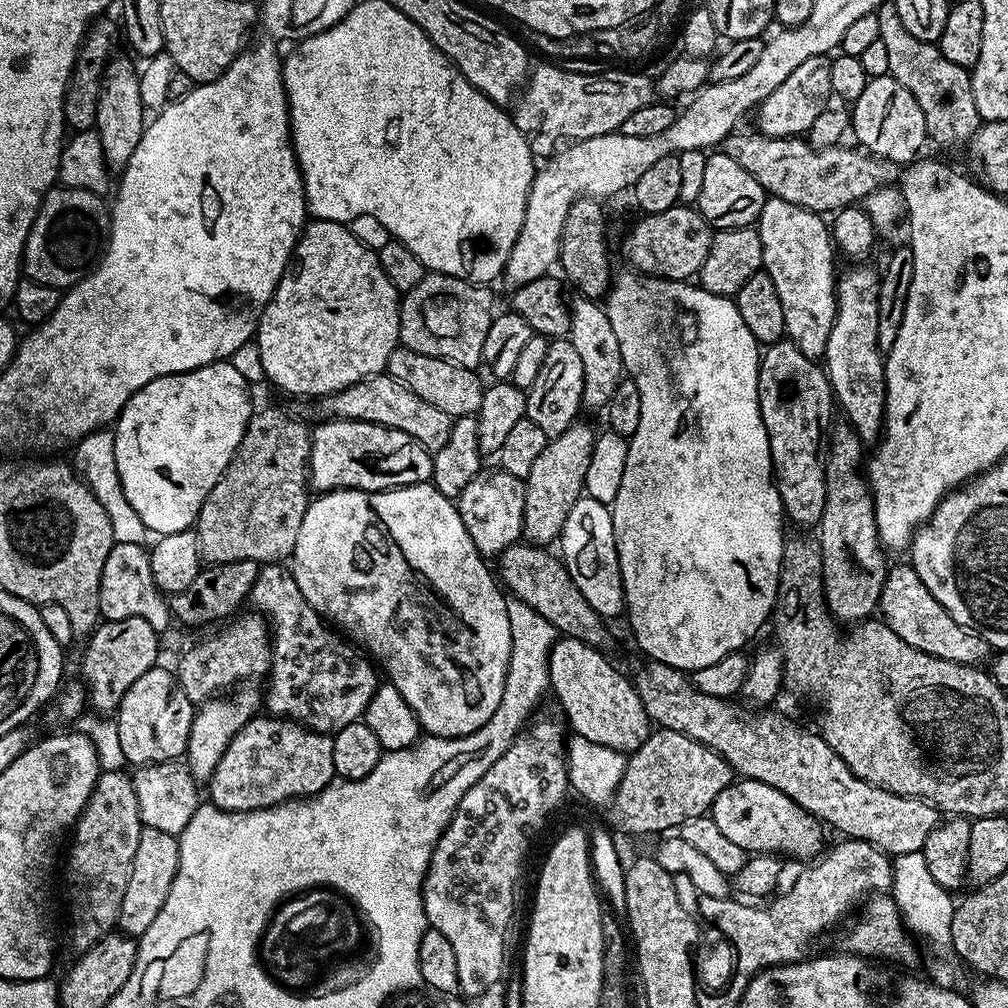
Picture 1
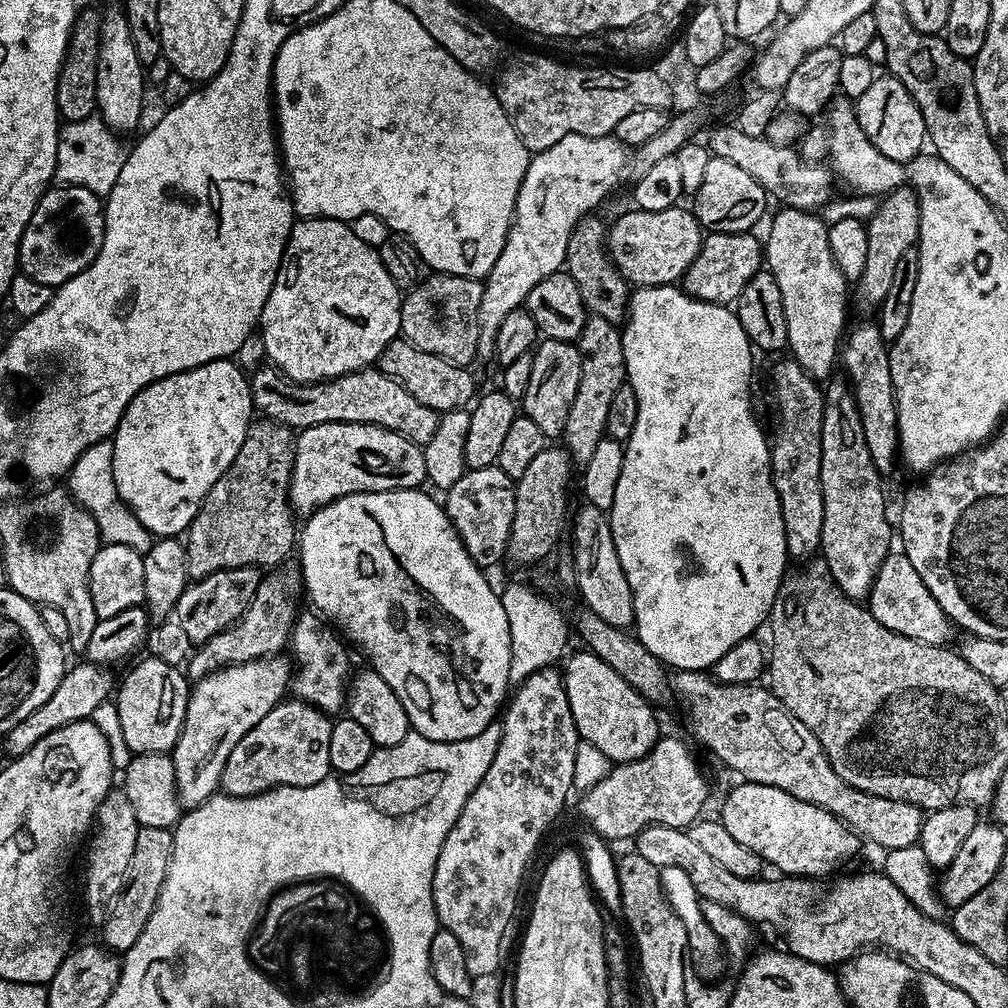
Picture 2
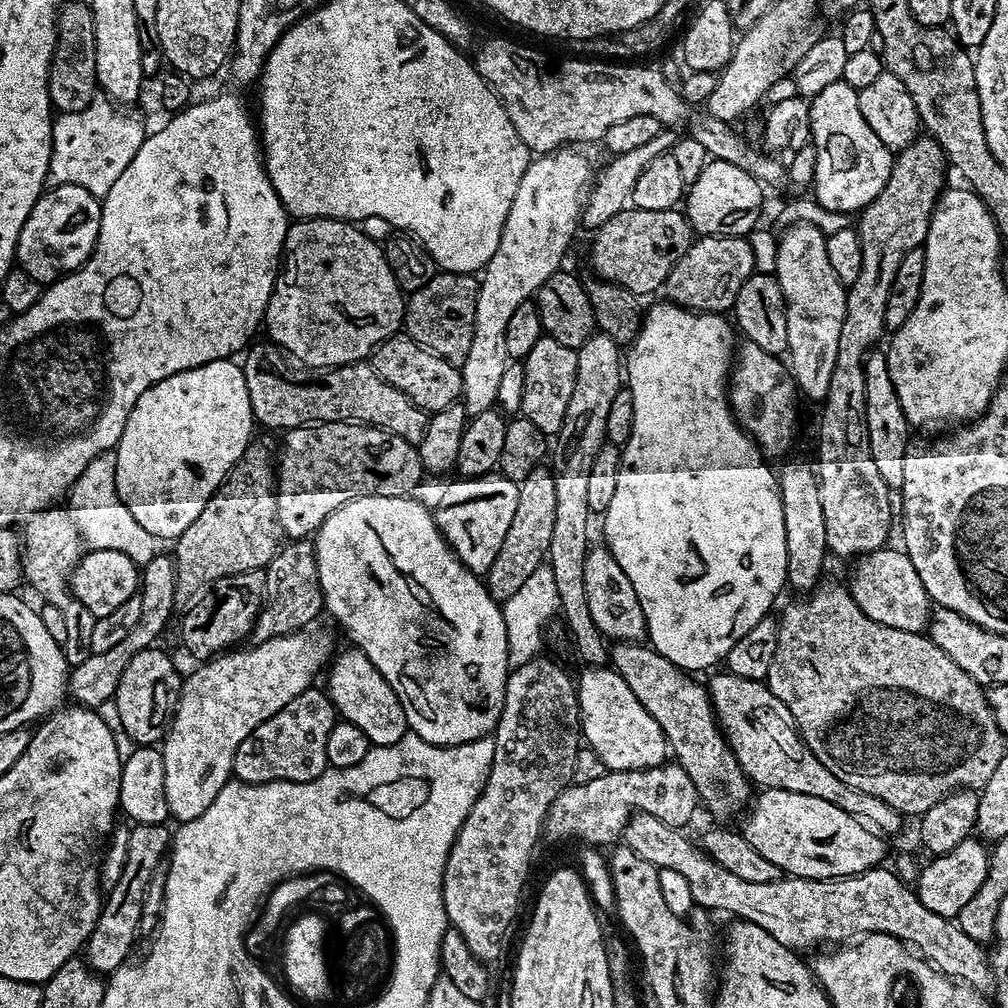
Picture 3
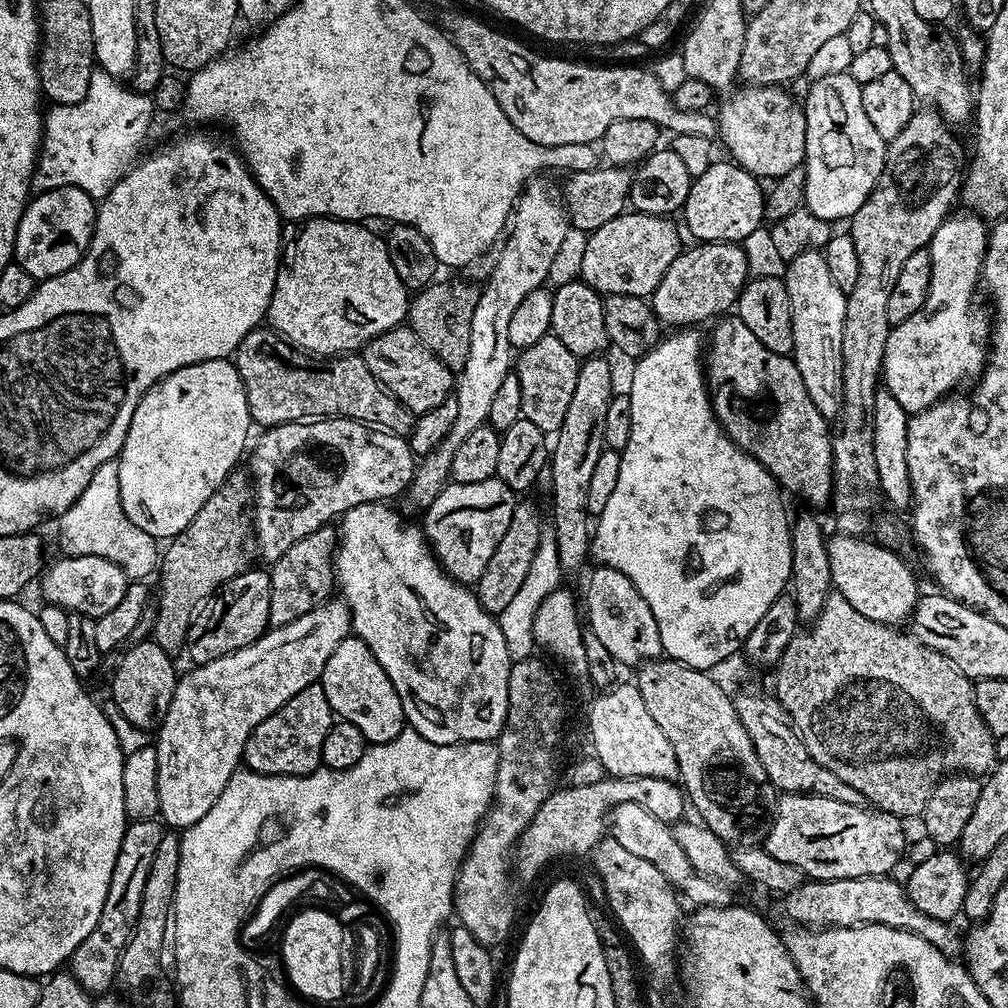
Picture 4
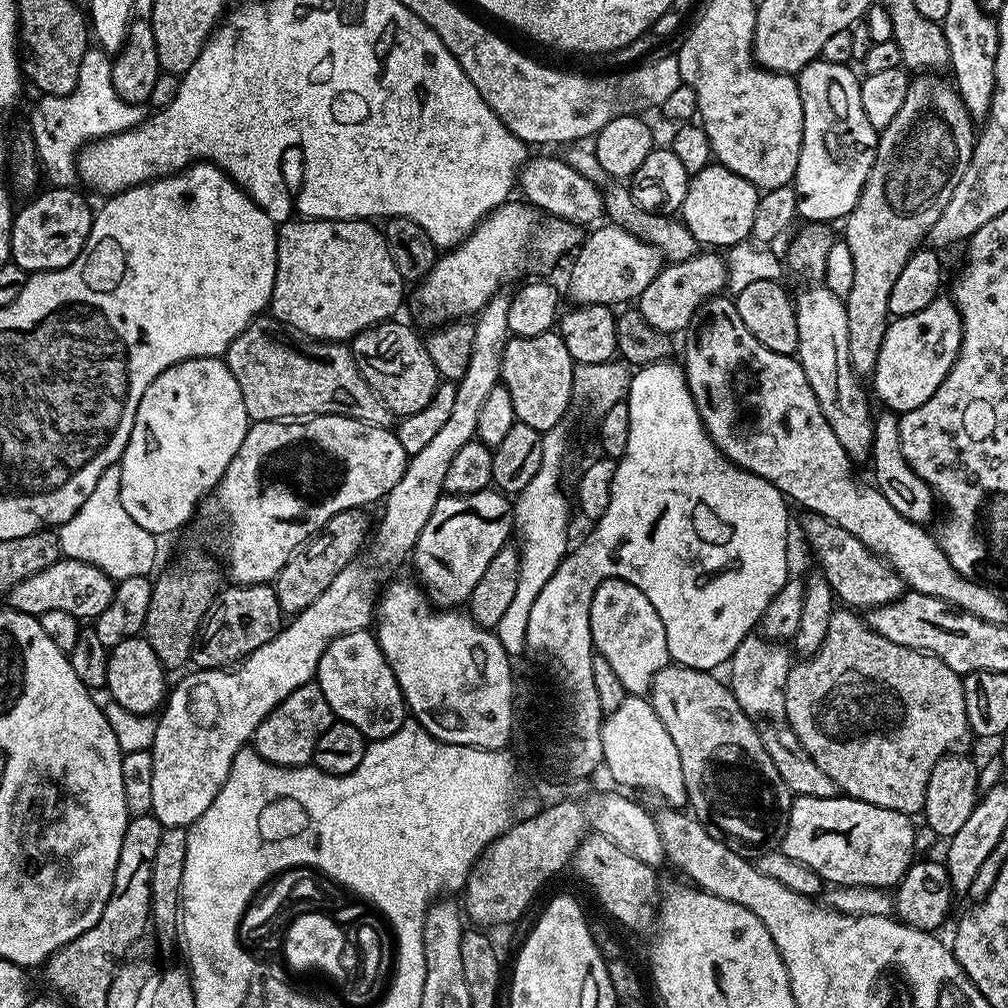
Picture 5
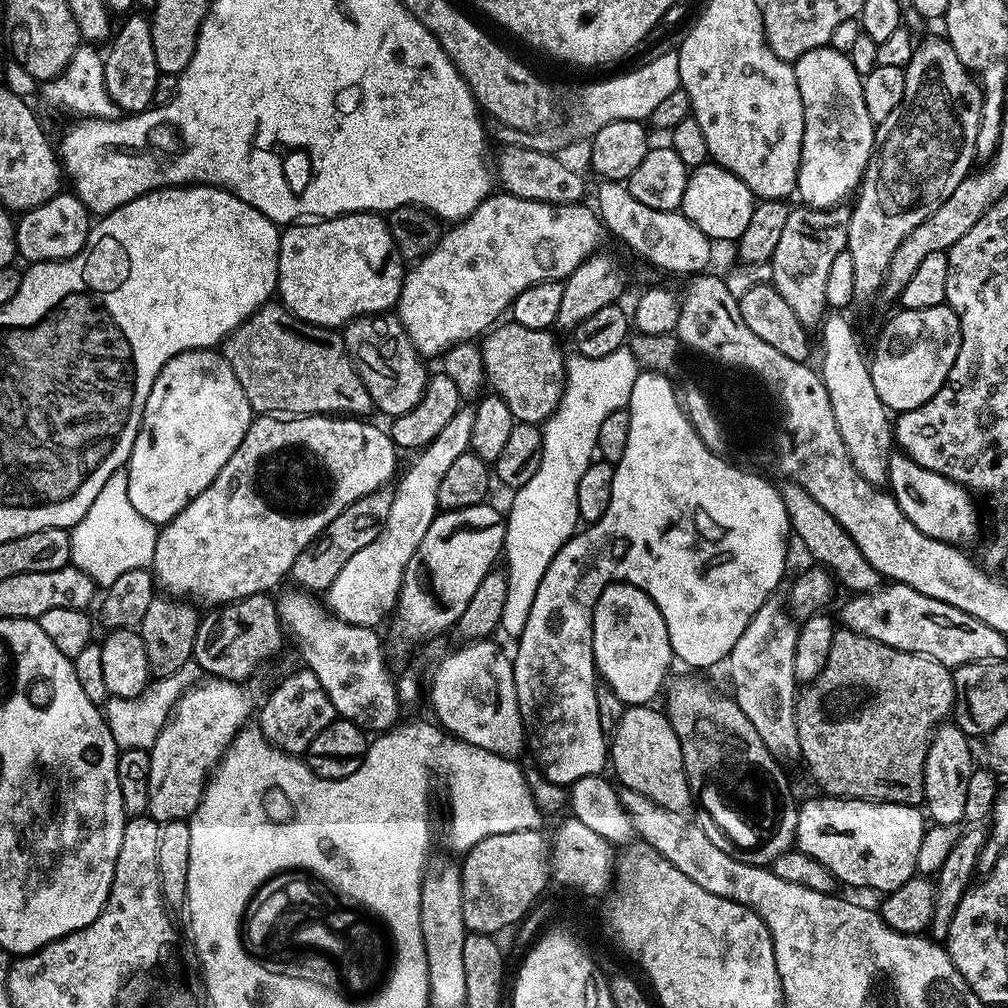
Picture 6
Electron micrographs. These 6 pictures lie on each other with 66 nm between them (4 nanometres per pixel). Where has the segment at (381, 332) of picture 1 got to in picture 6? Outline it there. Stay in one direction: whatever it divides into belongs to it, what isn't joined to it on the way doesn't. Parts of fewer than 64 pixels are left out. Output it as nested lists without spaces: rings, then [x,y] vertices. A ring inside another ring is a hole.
[[[346,212],[342,216],[330,216],[317,219],[315,222],[296,222],[285,227],[280,233],[280,249],[278,250],[278,278],[276,279],[276,292],[279,303],[283,304],[288,311],[296,315],[300,320],[306,321],[319,328],[333,330],[343,329],[345,324],[357,320],[360,316],[375,316],[387,313],[397,307],[400,291],[404,285],[406,275],[405,261],[400,258],[400,251],[394,246],[394,238],[388,229],[388,221],[383,215],[375,212]]]

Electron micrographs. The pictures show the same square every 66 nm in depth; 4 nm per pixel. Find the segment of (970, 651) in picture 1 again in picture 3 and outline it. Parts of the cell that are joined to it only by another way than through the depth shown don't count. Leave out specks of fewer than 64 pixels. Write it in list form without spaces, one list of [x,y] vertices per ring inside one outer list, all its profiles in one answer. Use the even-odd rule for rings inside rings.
[[[885,546],[859,557],[847,586],[866,618],[874,618],[882,626],[894,626],[894,630],[923,633],[930,619],[928,591],[922,586],[922,578],[918,578],[918,570],[914,570],[914,562],[910,562],[907,552],[892,547]]]

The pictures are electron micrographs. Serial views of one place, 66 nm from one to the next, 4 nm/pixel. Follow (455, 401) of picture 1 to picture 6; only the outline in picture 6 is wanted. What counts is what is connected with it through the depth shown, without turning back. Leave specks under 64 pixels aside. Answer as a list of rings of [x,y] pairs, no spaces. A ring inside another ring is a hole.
[[[399,315],[360,316],[344,325],[342,335],[348,357],[355,364],[356,373],[368,387],[377,413],[385,412],[388,418],[395,418],[418,406],[418,400],[426,390],[430,369],[424,365],[427,364],[425,357],[420,355],[414,342],[410,342]]]

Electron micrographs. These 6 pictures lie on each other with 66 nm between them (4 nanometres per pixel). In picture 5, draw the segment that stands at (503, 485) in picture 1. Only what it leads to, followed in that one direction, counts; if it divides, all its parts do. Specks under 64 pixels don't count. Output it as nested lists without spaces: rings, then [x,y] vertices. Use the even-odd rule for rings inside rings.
[[[489,490],[465,496],[450,496],[444,494],[434,506],[434,514],[422,526],[422,534],[418,534],[418,542],[410,553],[410,560],[416,563],[419,583],[427,597],[441,609],[448,610],[453,606],[467,605],[474,586],[490,566],[490,558],[498,554],[509,543],[508,535],[514,532],[514,504],[505,493],[499,490]]]

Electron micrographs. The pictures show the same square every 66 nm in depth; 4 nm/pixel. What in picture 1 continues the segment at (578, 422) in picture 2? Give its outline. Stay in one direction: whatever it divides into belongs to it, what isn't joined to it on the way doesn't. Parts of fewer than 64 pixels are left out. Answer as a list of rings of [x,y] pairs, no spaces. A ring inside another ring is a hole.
[[[573,295],[570,300],[570,330],[567,340],[574,346],[578,359],[582,362],[582,405],[585,409],[607,409],[610,394],[618,387],[618,382],[625,379],[622,349],[614,335],[614,326],[610,326],[607,307],[590,297]]]

